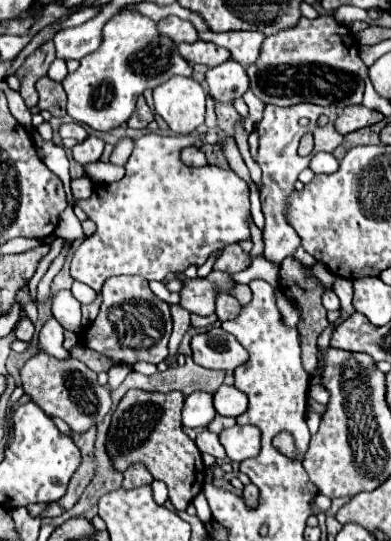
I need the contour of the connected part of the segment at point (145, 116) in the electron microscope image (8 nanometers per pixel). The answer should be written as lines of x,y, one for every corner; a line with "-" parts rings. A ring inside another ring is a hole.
140,97
140,99
138,99
138,105
136,105
136,111
134,111
134,115
130,117
130,121
128,121
128,127
132,127
132,129
146,129
152,119
154,119
154,113
152,113
150,107
146,105
146,99

